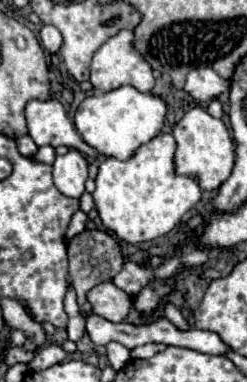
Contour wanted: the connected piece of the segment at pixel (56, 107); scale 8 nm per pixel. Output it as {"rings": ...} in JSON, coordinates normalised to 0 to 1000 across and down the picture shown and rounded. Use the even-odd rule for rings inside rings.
{"rings":[[[121,262],[105,272],[105,319],[113,351],[146,382],[275,382],[324,393],[348,408],[397,414],[405,403],[356,382],[300,335],[300,319],[275,309],[243,262]]]}

